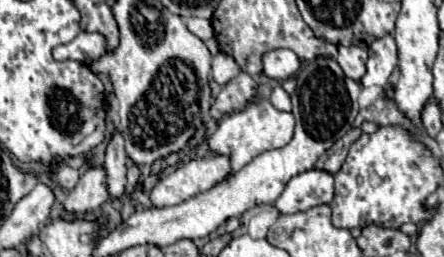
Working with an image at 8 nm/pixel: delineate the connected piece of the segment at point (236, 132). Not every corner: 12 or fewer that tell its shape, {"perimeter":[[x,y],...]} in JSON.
{"perimeter":[[253,100],[219,122],[213,152],[235,172],[261,152],[285,146],[295,118]]}

